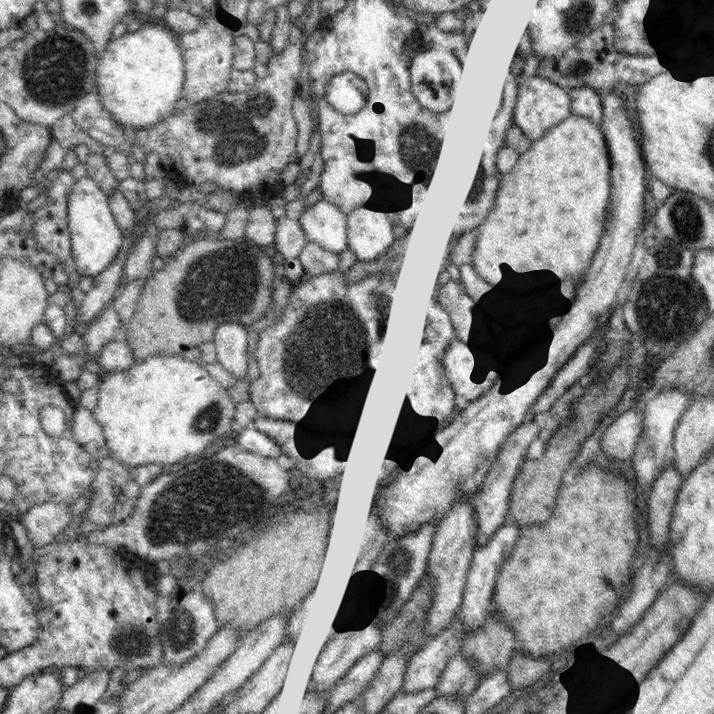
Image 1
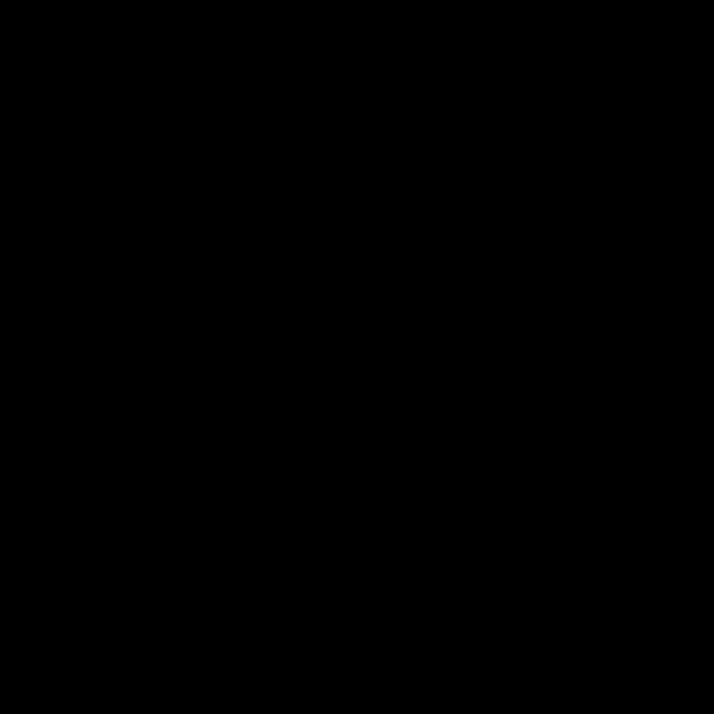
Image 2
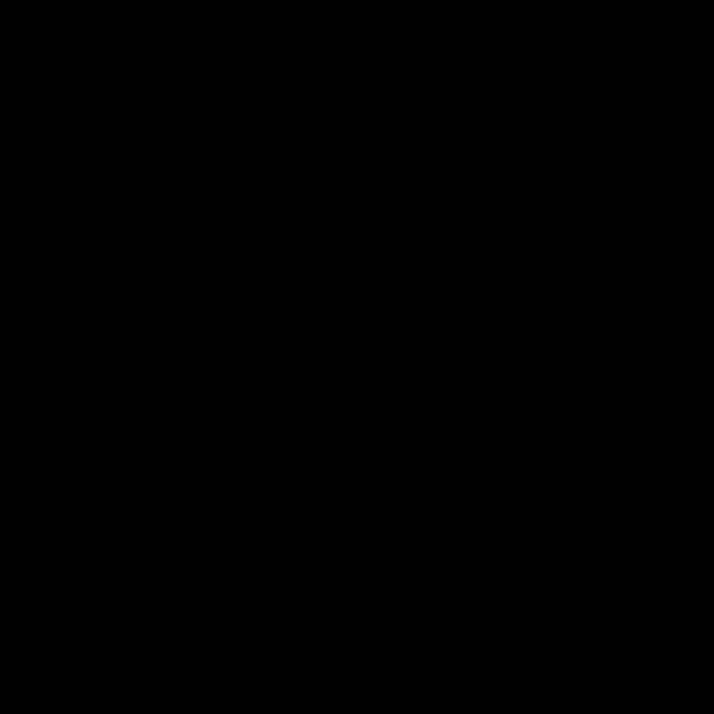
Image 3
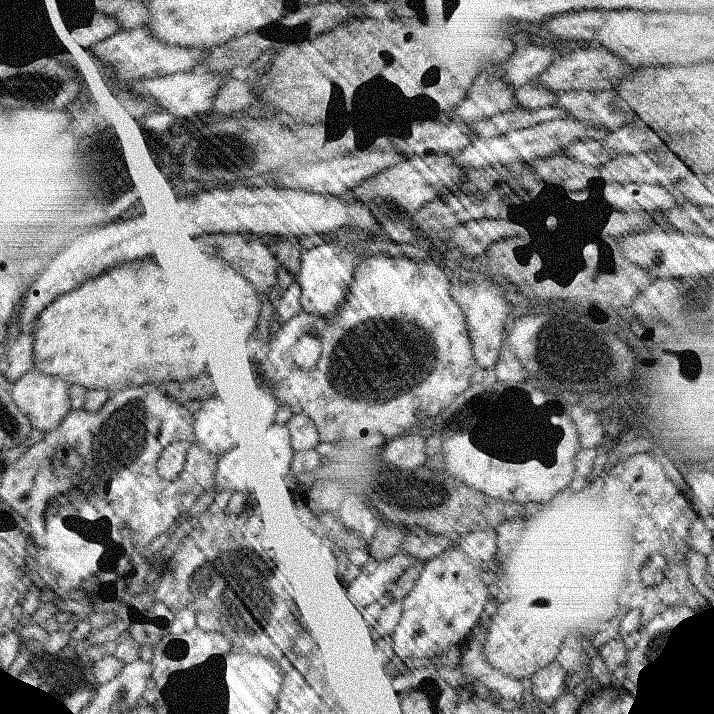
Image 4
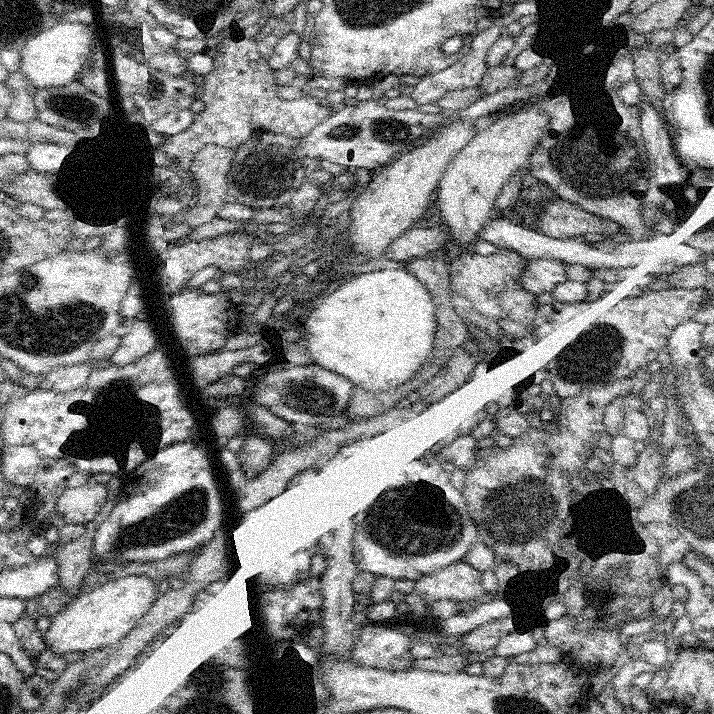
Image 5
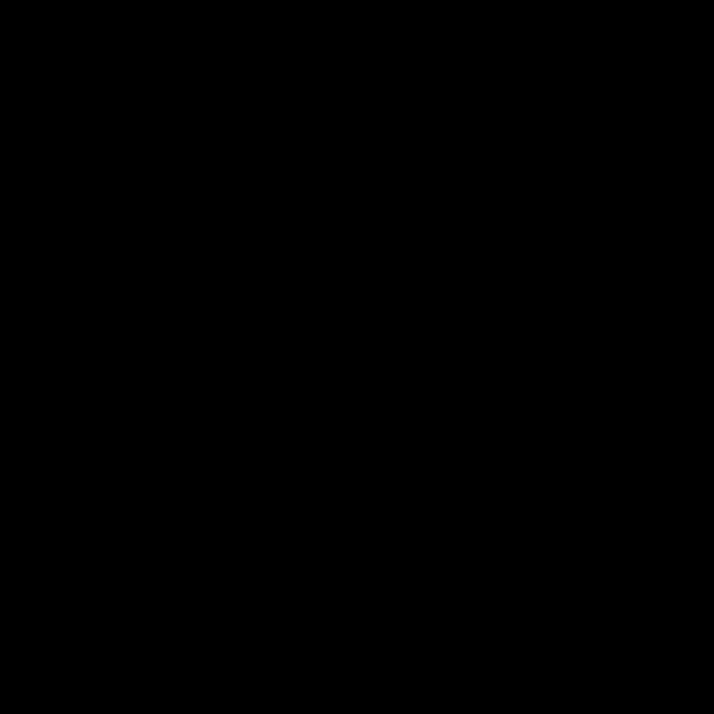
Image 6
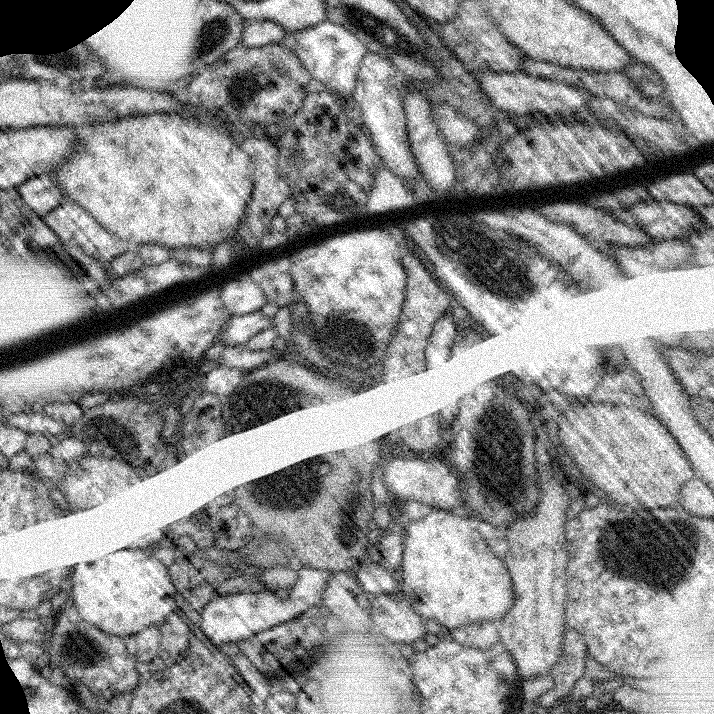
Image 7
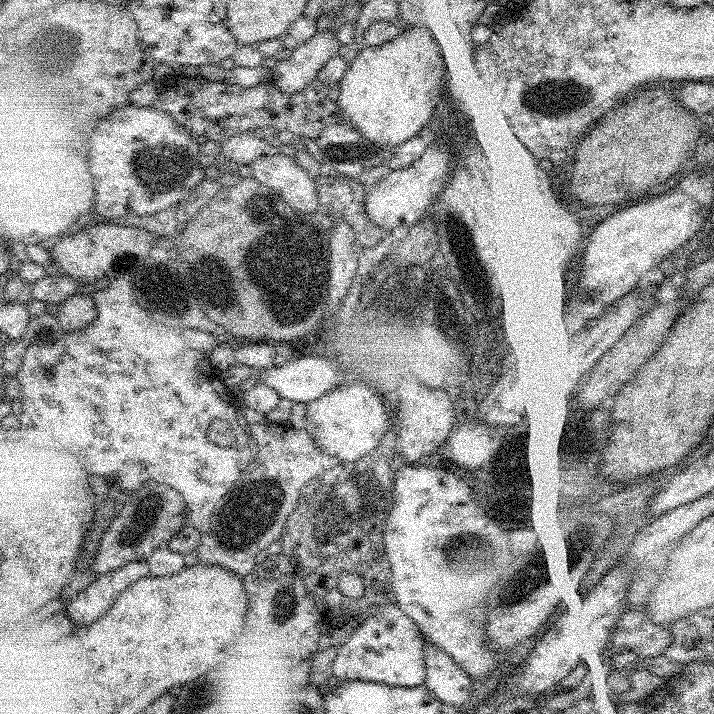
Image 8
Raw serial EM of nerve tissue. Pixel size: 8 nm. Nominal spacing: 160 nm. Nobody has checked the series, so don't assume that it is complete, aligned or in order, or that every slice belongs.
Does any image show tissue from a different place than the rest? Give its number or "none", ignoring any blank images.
5

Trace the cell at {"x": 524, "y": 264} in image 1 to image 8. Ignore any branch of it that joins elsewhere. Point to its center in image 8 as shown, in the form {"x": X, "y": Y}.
{"x": 157, "y": 633}

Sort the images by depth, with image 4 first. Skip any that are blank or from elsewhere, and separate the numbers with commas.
4, 1, 7, 8

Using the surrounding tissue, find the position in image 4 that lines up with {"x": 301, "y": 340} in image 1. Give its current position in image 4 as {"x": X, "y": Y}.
{"x": 382, "y": 387}

